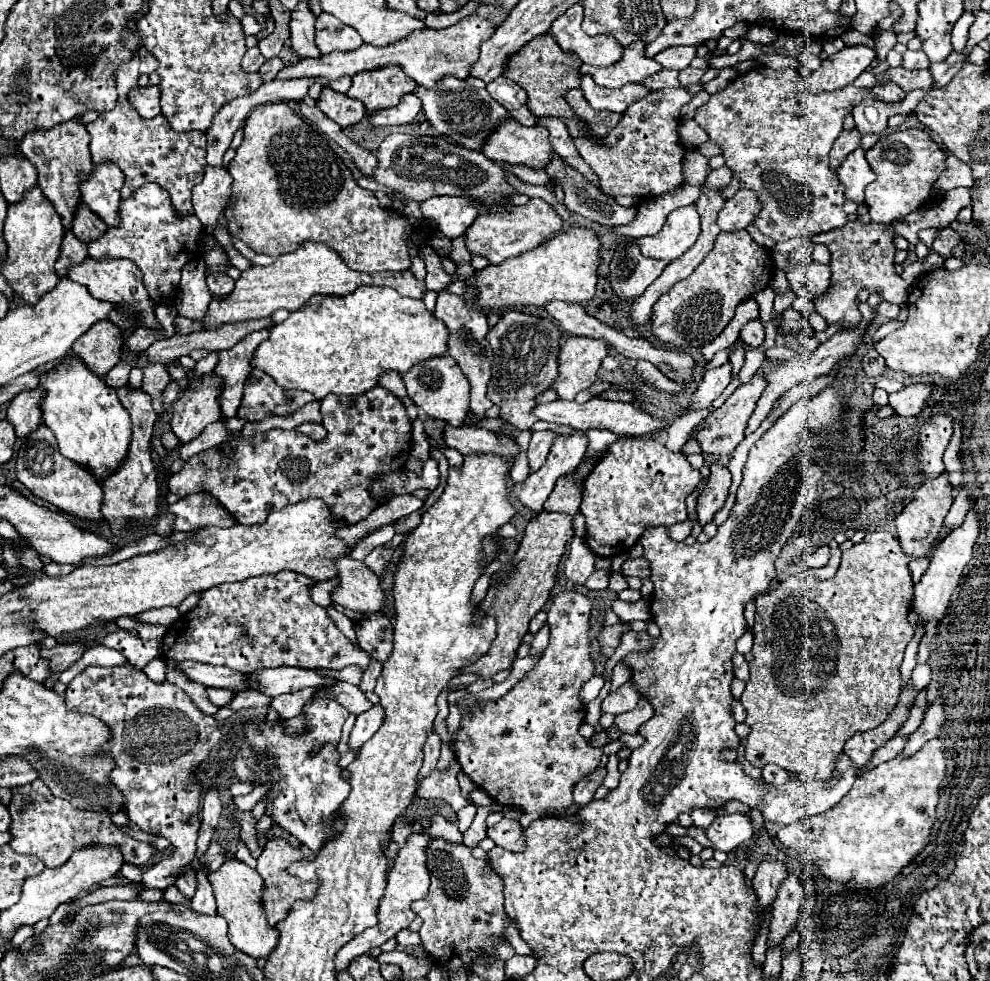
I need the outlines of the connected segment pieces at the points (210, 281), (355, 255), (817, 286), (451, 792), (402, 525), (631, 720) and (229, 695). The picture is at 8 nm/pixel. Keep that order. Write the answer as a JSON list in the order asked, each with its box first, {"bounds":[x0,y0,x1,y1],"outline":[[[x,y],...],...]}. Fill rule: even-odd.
[{"bounds":[207,274,235,298],"outline":[[[215,274],[215,276],[207,276],[207,286],[215,298],[223,298],[231,294],[231,290],[235,288],[235,282],[227,274]]]},{"bounds":[225,102,433,272],"outline":[[[287,102],[267,104],[255,108],[245,122],[245,140],[237,148],[237,156],[227,166],[233,176],[233,192],[225,218],[229,222],[229,234],[249,244],[259,254],[283,256],[293,252],[303,242],[325,242],[347,262],[349,268],[359,272],[401,272],[411,266],[407,240],[417,232],[425,238],[433,230],[411,228],[407,218],[399,212],[391,212],[379,206],[373,192],[363,190],[343,160],[331,150],[327,140],[309,126]]]},{"bounds":[807,262,831,296],"outline":[[[813,262],[807,268],[807,290],[813,296],[821,296],[823,292],[827,292],[827,284],[831,284],[831,270],[825,264]]]},{"bounds":[417,762,469,812],"outline":[[[455,762],[451,770],[447,772],[431,772],[431,776],[423,778],[419,782],[419,788],[417,788],[417,796],[421,798],[439,798],[439,800],[445,800],[447,804],[451,804],[451,808],[455,812],[459,812],[461,808],[465,808],[469,802],[461,796],[461,788],[459,788],[459,782],[457,782],[457,774],[459,774],[459,764]]]},{"bounds":[395,510,423,534],"outline":[[[417,510],[401,520],[395,522],[395,534],[407,534],[411,530],[415,530],[419,524],[421,524],[421,516],[423,516],[423,510]]]},{"bounds":[615,698,653,734],"outline":[[[641,698],[637,708],[627,712],[627,714],[619,714],[615,718],[615,726],[621,730],[621,732],[627,732],[627,734],[633,734],[639,730],[641,724],[645,724],[649,718],[653,716],[653,706],[649,704],[647,698]]]},{"bounds":[209,688,235,708],"outline":[[[209,688],[209,700],[211,702],[215,702],[219,708],[223,708],[223,706],[227,706],[231,700],[235,698],[235,694],[233,692],[229,692],[229,690],[217,690],[217,688]]]}]

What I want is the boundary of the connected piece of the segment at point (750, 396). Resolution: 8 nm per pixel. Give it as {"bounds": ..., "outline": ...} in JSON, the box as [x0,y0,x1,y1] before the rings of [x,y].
{"bounds":[695,370,767,456],"outline":[[[761,370],[755,372],[755,376],[747,382],[747,384],[741,384],[727,400],[725,404],[715,410],[713,414],[709,414],[705,420],[709,422],[707,428],[703,428],[701,432],[695,434],[695,438],[699,440],[703,452],[709,452],[709,454],[719,454],[719,456],[731,456],[733,450],[737,448],[737,444],[745,438],[745,428],[747,428],[747,420],[751,418],[755,406],[757,406],[757,400],[759,396],[763,394],[763,388],[767,386],[767,380],[763,376]]]}

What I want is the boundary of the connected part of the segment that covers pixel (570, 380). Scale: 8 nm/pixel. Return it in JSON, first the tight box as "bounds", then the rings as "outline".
{"bounds":[553,336,609,400],"outline":[[[569,336],[559,352],[559,380],[553,382],[561,400],[573,400],[579,390],[587,390],[597,380],[603,358],[609,356],[605,340]]]}

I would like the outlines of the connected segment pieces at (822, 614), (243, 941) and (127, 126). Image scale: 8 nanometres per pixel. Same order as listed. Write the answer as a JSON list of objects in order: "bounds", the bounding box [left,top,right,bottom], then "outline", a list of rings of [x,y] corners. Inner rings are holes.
[{"bounds":[741,532,913,780],"outline":[[[873,532],[873,534],[867,534],[861,544],[855,544],[853,548],[843,552],[841,566],[833,578],[817,580],[807,572],[799,572],[799,574],[787,578],[785,582],[781,582],[777,590],[763,594],[755,600],[757,612],[755,612],[755,626],[751,628],[755,644],[753,644],[753,660],[749,662],[751,678],[741,696],[741,704],[747,710],[745,724],[751,726],[751,734],[749,734],[747,746],[745,746],[745,758],[753,766],[763,768],[765,764],[773,762],[793,774],[803,774],[813,780],[827,780],[827,778],[831,778],[831,772],[835,770],[837,758],[843,754],[843,744],[857,732],[867,732],[871,728],[877,728],[889,716],[889,712],[897,704],[897,698],[899,698],[899,692],[903,686],[899,666],[901,666],[905,648],[913,638],[913,628],[907,622],[907,614],[911,610],[911,600],[913,600],[913,580],[909,574],[909,562],[911,562],[911,558],[903,552],[897,536],[893,536],[889,532]]]},{"bounds":[209,858,279,960],"outline":[[[227,858],[227,862],[217,872],[209,874],[209,882],[213,884],[215,898],[217,898],[217,914],[223,916],[229,924],[229,940],[233,942],[233,946],[253,958],[267,960],[267,956],[277,946],[279,932],[267,924],[267,916],[261,904],[261,894],[265,888],[263,878],[247,864],[235,858]]]},{"bounds":[87,56,207,216],"outline":[[[133,56],[133,60],[119,64],[117,70],[117,92],[119,100],[115,110],[103,112],[97,116],[95,122],[87,124],[87,132],[91,136],[91,156],[95,164],[101,162],[113,162],[121,168],[125,174],[125,186],[121,190],[121,198],[133,196],[137,188],[141,188],[147,182],[159,184],[163,190],[169,192],[171,204],[175,208],[177,216],[189,216],[193,214],[191,208],[191,190],[199,180],[203,180],[203,168],[207,168],[205,162],[205,144],[207,136],[203,132],[173,132],[167,124],[167,118],[163,114],[155,116],[153,120],[141,118],[135,108],[127,102],[127,94],[131,88],[139,88],[139,56]]]}]

